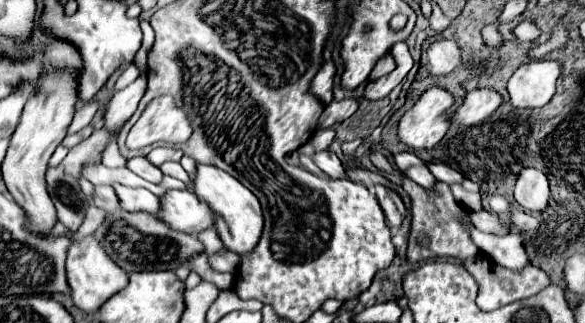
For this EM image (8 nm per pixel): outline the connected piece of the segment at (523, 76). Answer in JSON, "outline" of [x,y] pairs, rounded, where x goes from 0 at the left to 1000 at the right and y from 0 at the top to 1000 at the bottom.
{"outline":[[[908,189],[879,220],[872,238],[872,313],[879,331],[930,331],[950,288],[950,251],[957,238],[954,189]]]}

